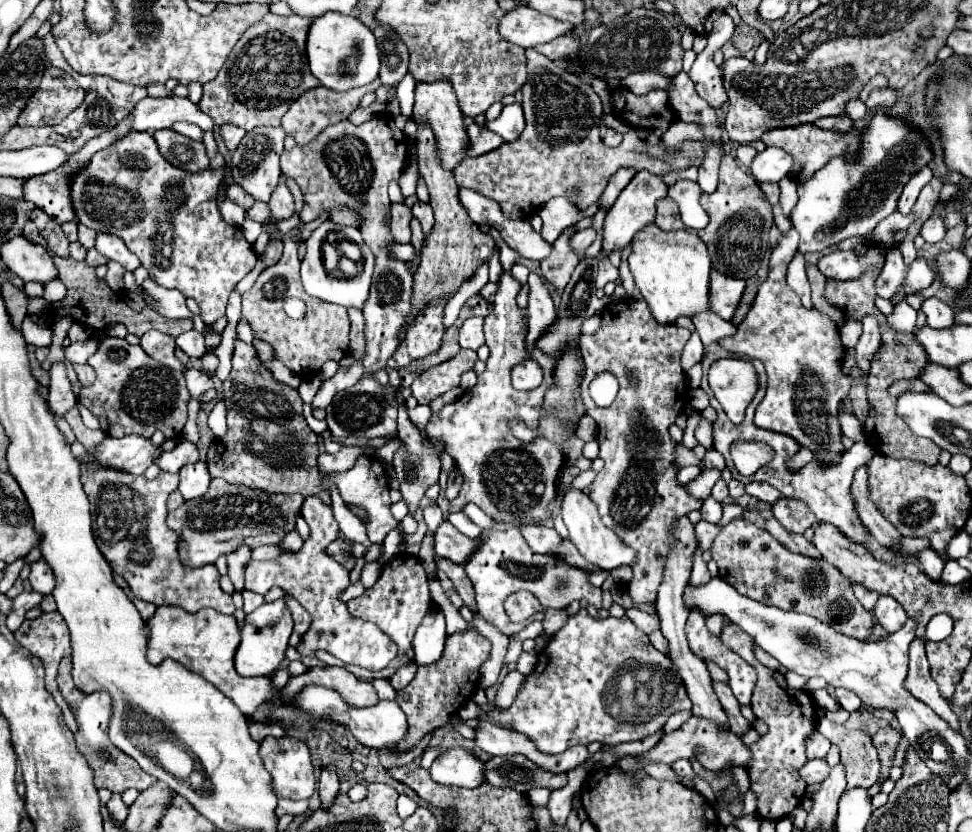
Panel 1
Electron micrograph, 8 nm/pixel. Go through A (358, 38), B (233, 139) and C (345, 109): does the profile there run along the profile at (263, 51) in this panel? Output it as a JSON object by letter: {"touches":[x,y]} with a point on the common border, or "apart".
{"A":{"touches":[306,55]},"B":{"touches":[234,125]},"C":{"touches":[294,101]}}

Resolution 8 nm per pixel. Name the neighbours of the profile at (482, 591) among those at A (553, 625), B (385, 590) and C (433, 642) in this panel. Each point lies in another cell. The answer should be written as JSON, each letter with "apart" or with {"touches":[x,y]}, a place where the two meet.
{"A":{"touches":[554,608]},"B":"apart","C":"apart"}

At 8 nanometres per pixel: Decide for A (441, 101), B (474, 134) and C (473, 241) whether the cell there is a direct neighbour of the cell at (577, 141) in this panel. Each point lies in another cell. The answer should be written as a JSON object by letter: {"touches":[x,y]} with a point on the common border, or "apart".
{"A":{"touches":[458,163]},"B":{"touches":[486,152]},"C":{"touches":[455,179]}}

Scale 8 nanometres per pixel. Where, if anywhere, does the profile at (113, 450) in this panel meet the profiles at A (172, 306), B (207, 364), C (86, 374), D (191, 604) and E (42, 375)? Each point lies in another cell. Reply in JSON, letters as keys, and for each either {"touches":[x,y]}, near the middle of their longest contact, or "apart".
{"A":"apart","B":"apart","C":"apart","D":{"touches":[114,467]},"E":"apart"}

